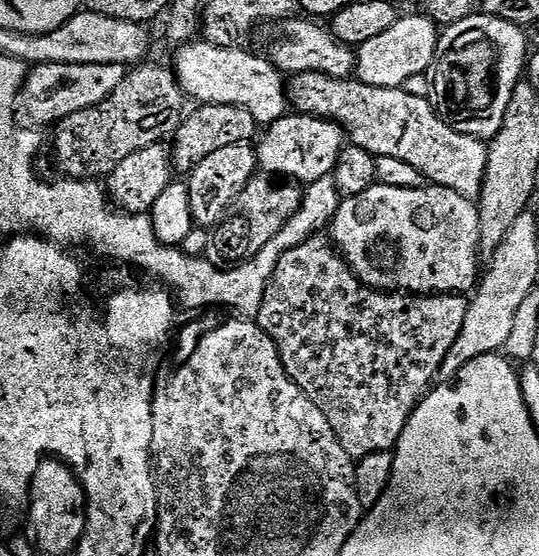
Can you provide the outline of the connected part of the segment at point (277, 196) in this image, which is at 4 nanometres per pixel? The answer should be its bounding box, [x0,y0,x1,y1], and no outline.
[203,173,302,269]

